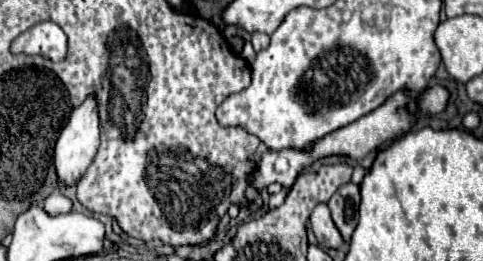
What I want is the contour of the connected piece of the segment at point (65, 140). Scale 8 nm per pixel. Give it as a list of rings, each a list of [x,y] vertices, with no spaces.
[[[96,93],[88,95],[70,115],[68,125],[62,129],[56,149],[54,149],[54,165],[60,177],[60,183],[78,183],[78,179],[84,175],[88,165],[92,163],[96,151],[100,145],[100,121],[98,121],[98,103],[96,103]]]

